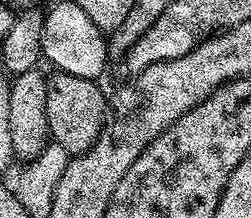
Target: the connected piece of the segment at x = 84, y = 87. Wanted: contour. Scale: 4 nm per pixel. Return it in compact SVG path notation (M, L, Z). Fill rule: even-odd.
M62 71L49 74L47 81L46 121L51 142L62 145L62 149L66 149L72 157L86 153L100 135L110 111L109 100L106 95L104 99L100 92L100 83L95 79L71 76Z

